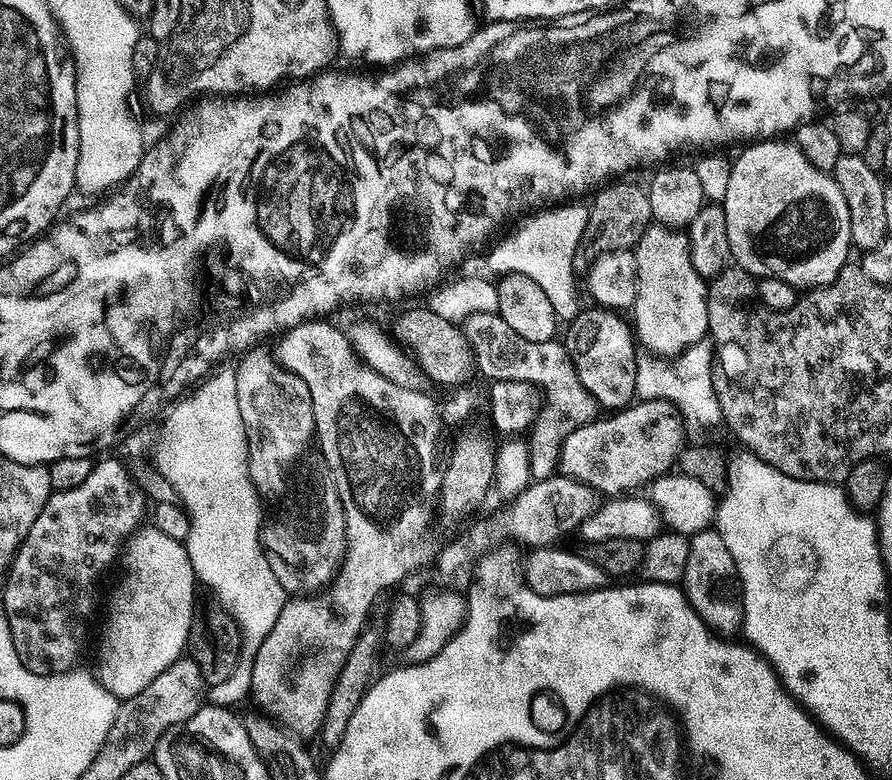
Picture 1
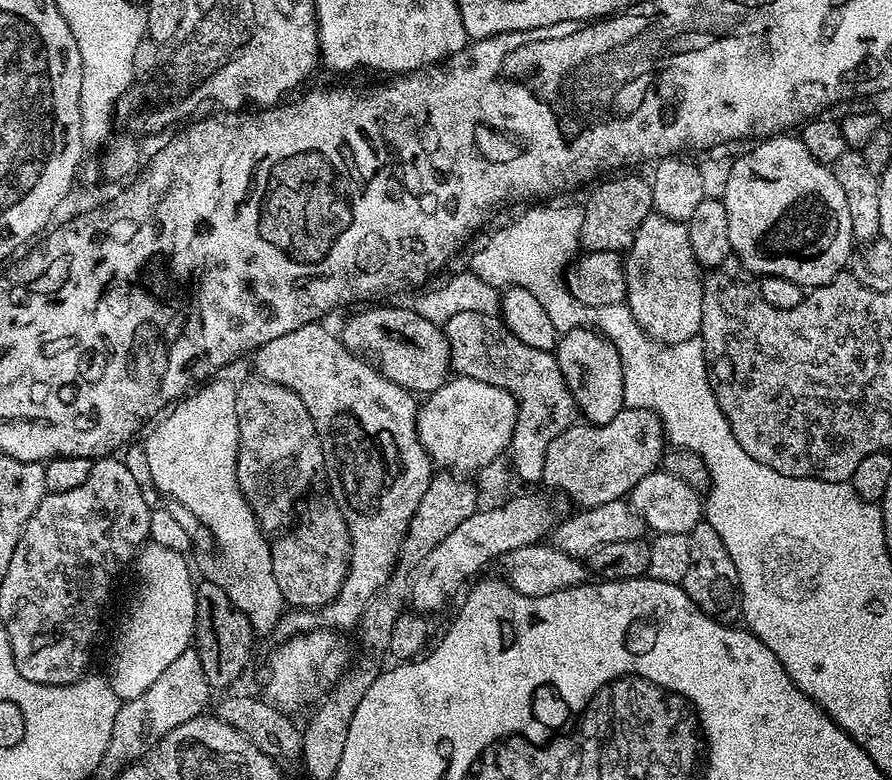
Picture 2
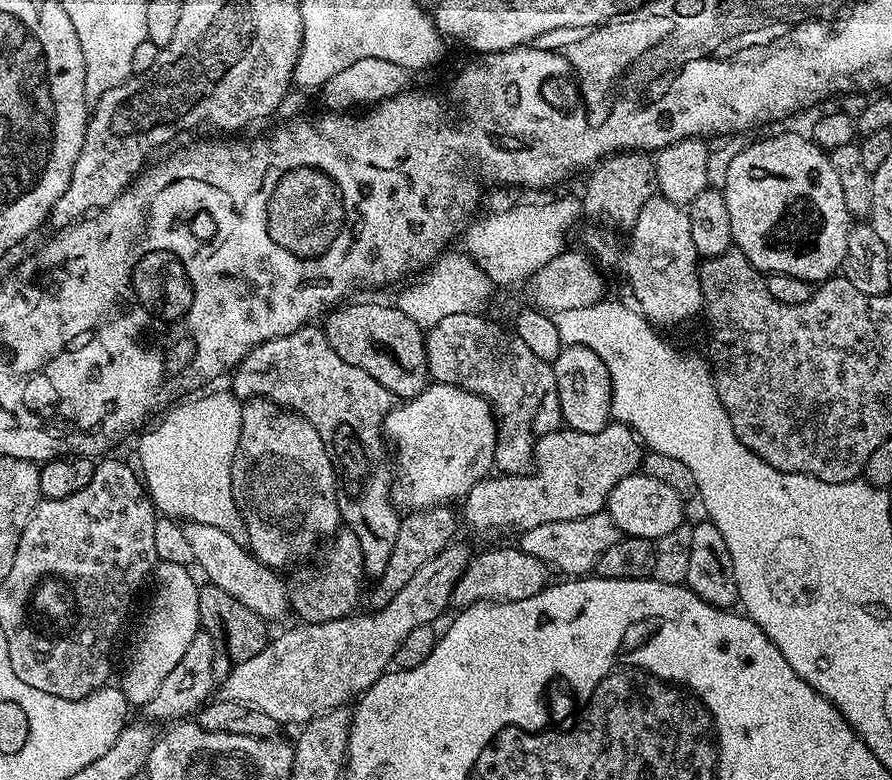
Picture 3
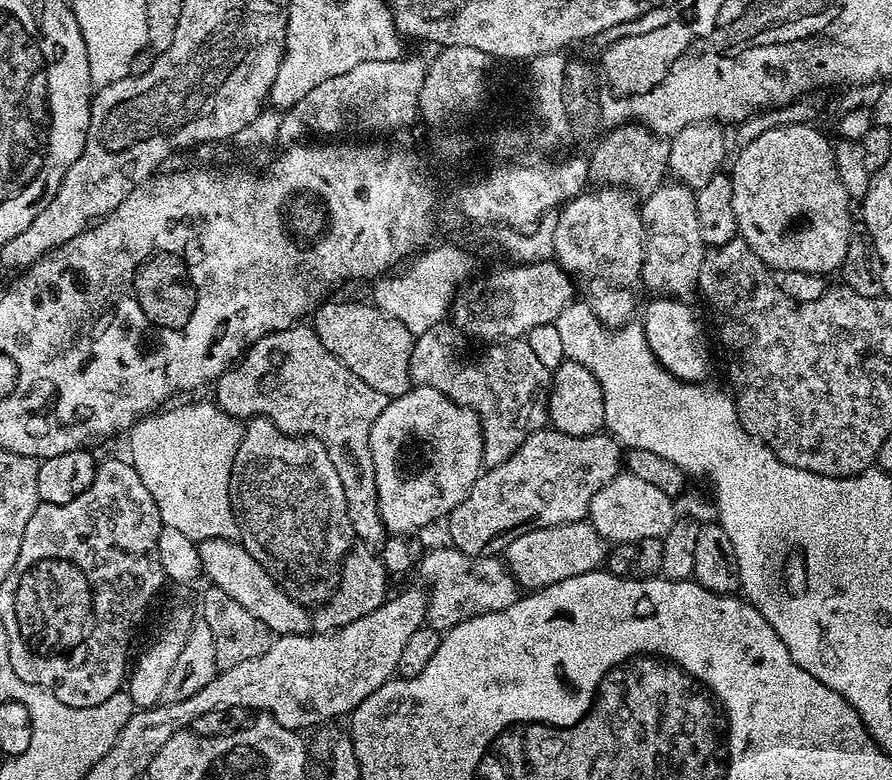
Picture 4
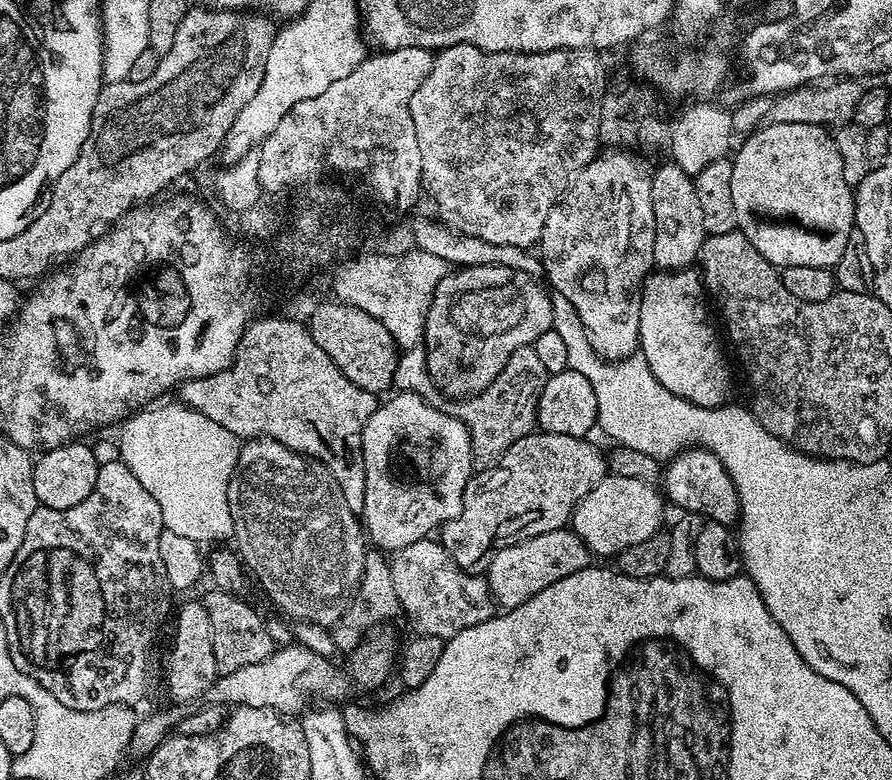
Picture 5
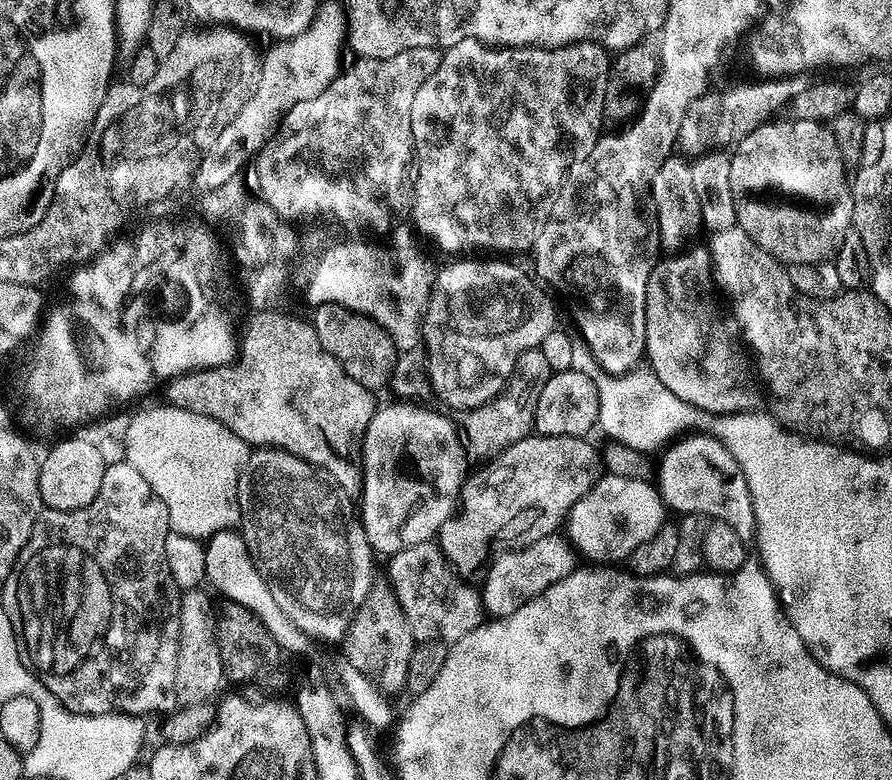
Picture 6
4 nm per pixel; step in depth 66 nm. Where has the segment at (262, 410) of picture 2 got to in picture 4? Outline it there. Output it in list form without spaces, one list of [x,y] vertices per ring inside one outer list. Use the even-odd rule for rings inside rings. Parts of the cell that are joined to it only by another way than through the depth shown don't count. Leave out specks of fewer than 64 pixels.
[[[265,416],[251,417],[243,425],[240,445],[232,459],[229,496],[240,527],[238,540],[264,567],[290,599],[305,606],[327,604],[340,582],[340,566],[351,548],[354,533],[346,506],[346,490],[326,446],[315,436],[292,436],[278,430]]]

